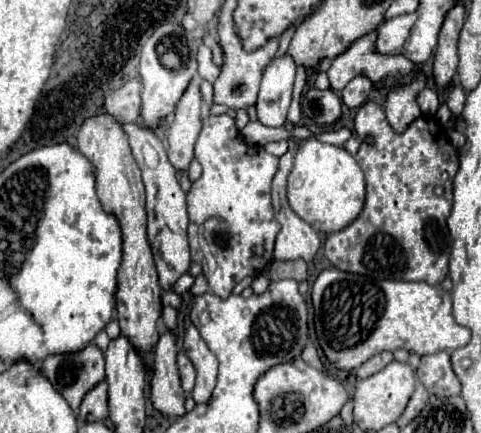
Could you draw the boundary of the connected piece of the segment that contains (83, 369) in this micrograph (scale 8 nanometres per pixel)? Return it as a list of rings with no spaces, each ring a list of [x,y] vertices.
[[[88,344],[78,352],[52,354],[44,360],[42,372],[52,384],[60,384],[60,394],[78,412],[82,398],[106,378],[104,374],[104,352]]]

